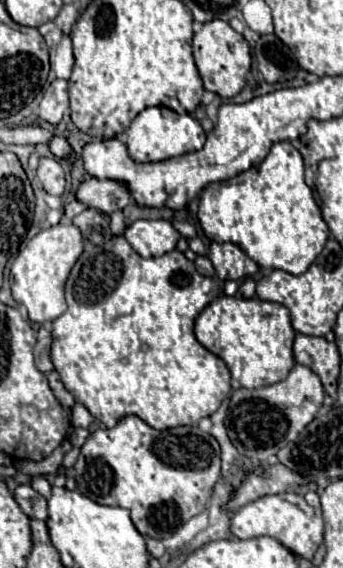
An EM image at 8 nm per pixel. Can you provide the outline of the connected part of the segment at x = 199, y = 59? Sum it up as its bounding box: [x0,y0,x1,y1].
[193,22,251,98]

